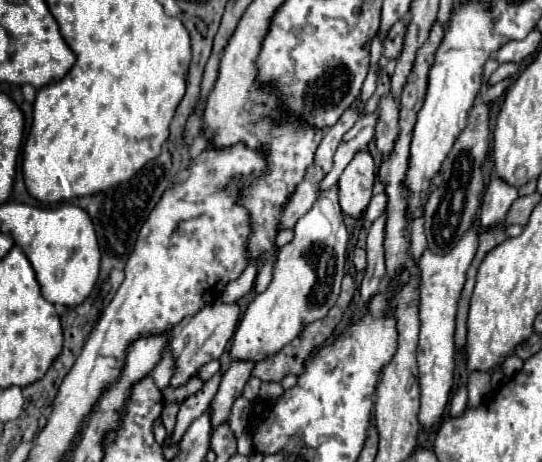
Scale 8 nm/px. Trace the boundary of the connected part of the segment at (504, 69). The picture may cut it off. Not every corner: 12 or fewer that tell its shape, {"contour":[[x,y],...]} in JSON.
{"contour":[[518,62],[500,64],[498,70],[490,76],[488,84],[496,84],[506,76],[518,72]]}

